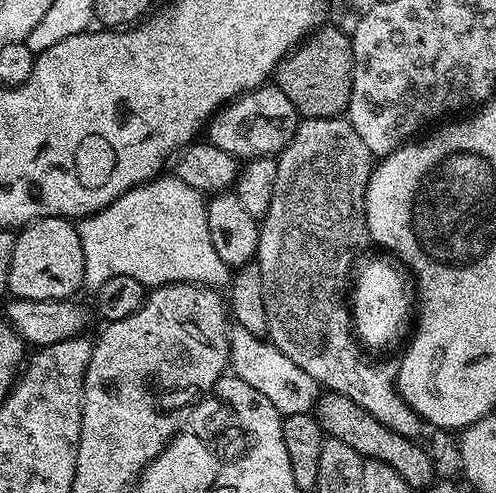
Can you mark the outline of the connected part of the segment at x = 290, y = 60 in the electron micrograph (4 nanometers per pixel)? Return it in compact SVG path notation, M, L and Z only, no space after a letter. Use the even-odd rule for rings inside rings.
M322 26L312 33L311 38L297 45L277 66L275 83L287 98L297 107L302 117L331 118L348 113L351 102L351 82L353 81L353 42L351 36L338 26Z

